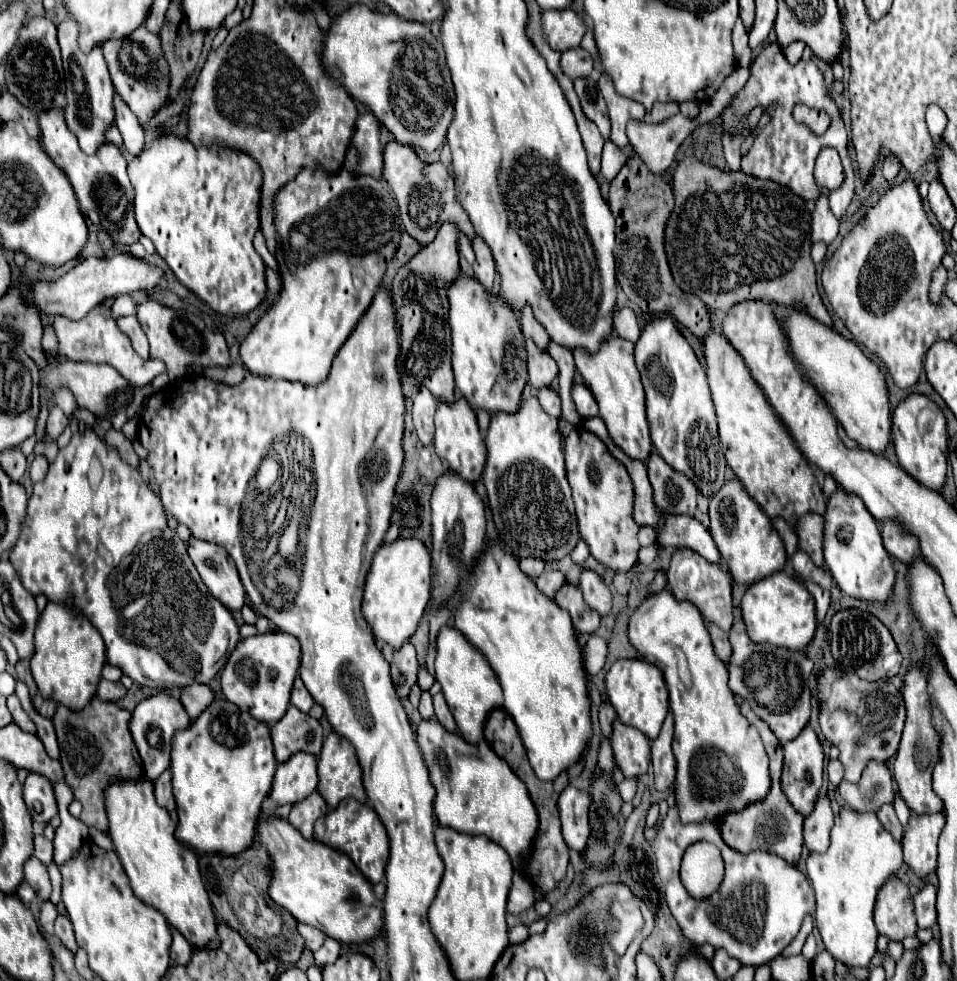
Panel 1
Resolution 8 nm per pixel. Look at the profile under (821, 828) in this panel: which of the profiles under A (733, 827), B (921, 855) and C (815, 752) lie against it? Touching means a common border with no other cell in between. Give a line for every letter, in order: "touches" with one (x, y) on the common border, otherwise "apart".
A: touches (802, 831)
B: apart
C: touches (814, 807)

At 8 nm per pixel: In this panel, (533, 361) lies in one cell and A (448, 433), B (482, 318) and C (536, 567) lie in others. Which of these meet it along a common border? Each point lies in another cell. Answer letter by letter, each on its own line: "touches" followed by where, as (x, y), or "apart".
A: apart
B: touches (526, 362)
C: apart

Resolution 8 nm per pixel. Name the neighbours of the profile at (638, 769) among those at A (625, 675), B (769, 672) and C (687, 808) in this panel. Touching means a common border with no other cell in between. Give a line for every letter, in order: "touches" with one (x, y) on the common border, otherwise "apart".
A: touches (634, 727)
B: apart
C: apart

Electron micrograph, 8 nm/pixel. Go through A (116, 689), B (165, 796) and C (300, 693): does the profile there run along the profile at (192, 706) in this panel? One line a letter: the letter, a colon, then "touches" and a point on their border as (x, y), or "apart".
A: apart
B: apart
C: apart

